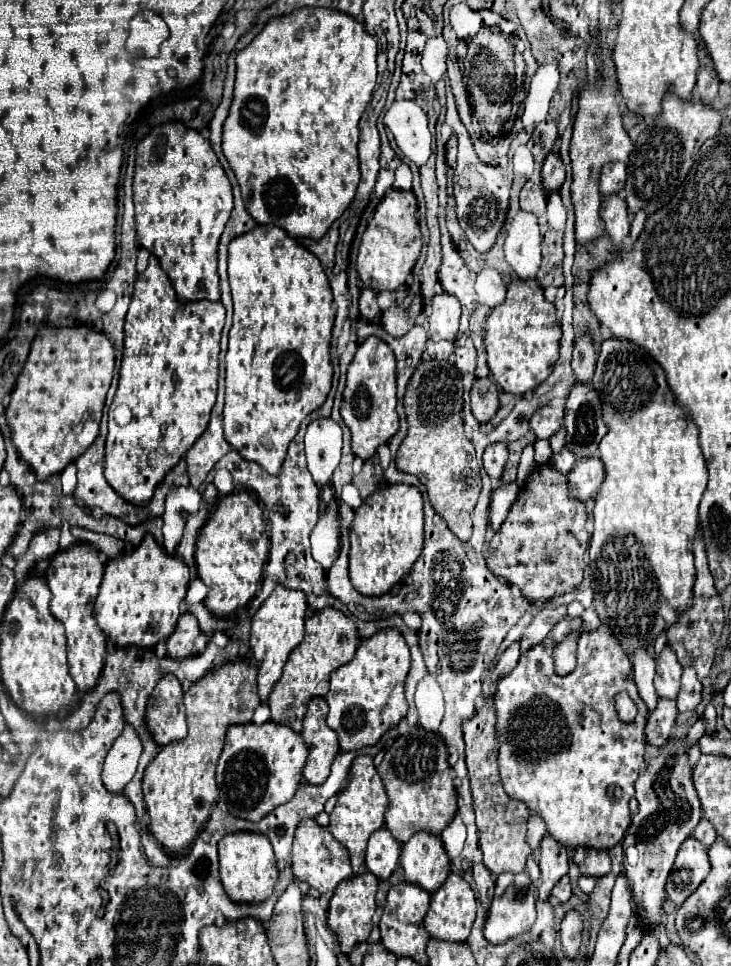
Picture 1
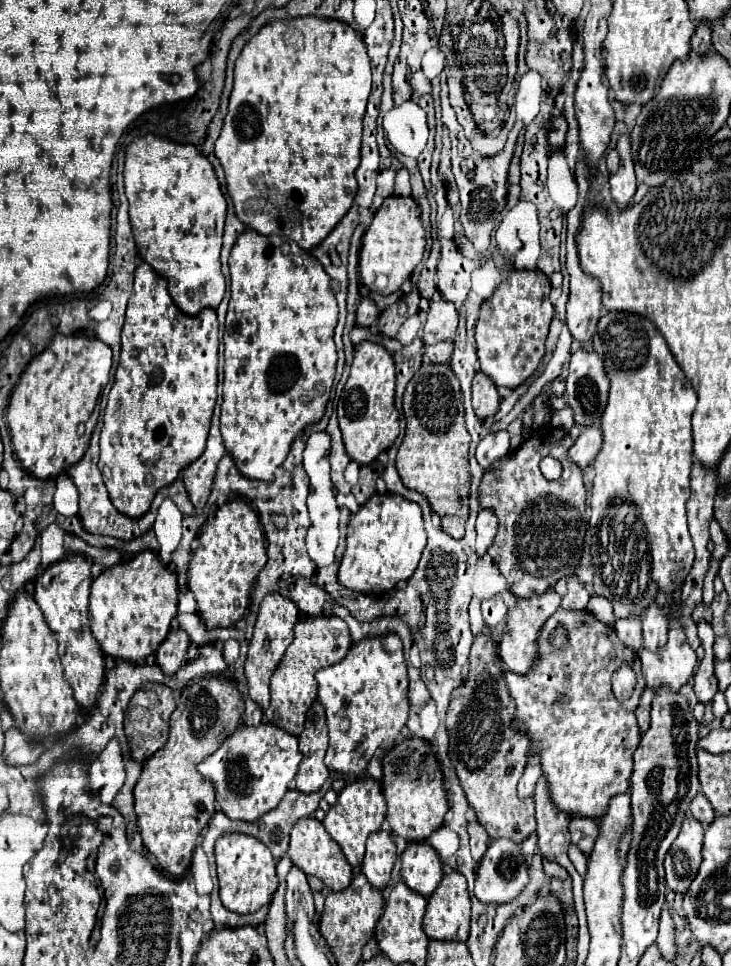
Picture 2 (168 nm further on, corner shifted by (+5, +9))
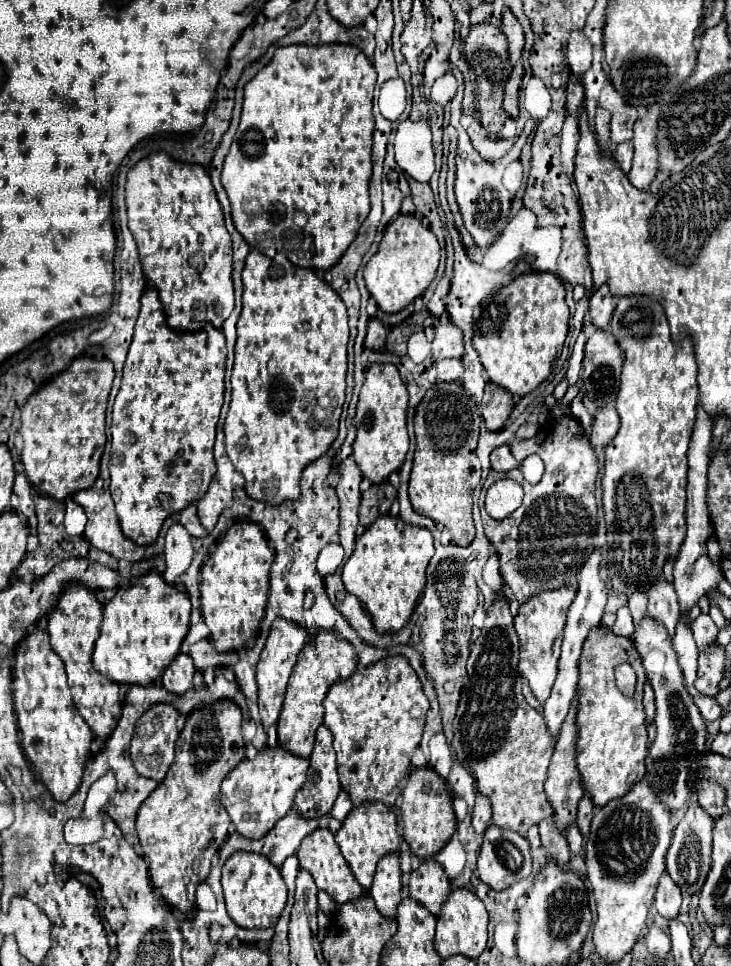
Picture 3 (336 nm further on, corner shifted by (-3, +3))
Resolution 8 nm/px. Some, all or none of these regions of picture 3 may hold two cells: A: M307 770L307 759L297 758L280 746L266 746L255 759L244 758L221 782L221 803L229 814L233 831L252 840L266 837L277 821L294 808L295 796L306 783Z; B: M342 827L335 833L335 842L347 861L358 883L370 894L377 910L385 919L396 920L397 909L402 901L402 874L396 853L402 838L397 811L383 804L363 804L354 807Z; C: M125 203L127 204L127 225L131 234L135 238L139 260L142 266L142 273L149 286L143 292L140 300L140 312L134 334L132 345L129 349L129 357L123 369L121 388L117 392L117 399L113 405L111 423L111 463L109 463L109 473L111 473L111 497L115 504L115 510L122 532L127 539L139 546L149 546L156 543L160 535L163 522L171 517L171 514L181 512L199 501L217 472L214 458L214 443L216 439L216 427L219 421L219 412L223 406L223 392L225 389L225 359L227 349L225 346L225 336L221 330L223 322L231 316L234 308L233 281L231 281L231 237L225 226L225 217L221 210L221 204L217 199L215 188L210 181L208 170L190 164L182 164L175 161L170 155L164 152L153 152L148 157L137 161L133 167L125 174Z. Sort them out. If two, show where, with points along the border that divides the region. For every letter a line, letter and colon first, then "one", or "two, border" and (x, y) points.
A: one
B: two, border (395, 853), (389, 852), (385, 854), (376, 863), (372, 883), (367, 892)
C: two, border (149, 285), (156, 291), (166, 324), (172, 330), (196, 332), (207, 324), (220, 329)

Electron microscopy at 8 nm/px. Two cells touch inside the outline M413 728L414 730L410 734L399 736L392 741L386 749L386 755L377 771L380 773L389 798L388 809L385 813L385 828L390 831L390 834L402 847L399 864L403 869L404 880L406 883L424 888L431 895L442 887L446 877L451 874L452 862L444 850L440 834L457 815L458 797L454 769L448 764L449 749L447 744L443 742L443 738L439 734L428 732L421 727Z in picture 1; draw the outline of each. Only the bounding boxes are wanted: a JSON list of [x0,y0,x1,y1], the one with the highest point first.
[[377,727,458,845],[399,832,452,895]]

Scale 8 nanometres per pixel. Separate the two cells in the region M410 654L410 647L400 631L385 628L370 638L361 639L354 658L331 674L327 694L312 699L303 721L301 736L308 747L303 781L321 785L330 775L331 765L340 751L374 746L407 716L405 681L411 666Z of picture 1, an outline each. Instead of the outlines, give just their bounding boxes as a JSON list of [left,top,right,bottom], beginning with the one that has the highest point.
[[325,628,411,752],[301,697,339,785]]

